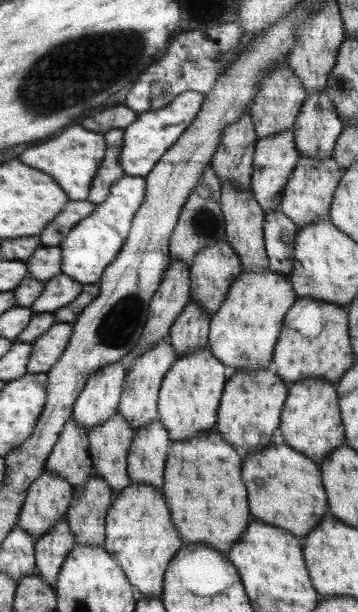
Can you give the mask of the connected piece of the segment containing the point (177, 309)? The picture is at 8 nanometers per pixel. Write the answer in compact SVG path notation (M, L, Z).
M170 260L158 289L154 292L152 298L150 298L146 323L143 324L142 333L140 333L138 341L134 343L134 347L130 349L130 351L126 352L126 355L122 355L122 357L118 359L118 362L124 366L124 373L130 370L129 363L134 361L136 356L148 350L152 344L160 342L162 338L167 338L170 326L174 323L176 316L182 312L182 308L189 302L189 287L189 265L184 262L178 262L178 260Z

